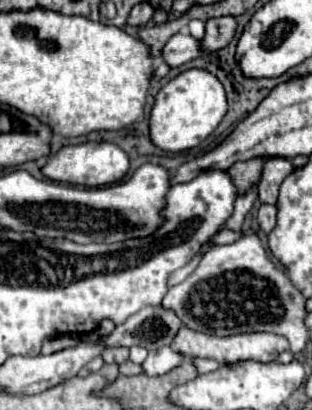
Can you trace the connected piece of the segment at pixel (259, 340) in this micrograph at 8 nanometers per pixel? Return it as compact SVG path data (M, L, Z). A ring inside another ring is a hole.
M181 326L177 336L171 342L171 348L179 354L187 356L199 356L199 358L213 358L217 362L237 362L237 360L257 360L257 362L273 362L277 356L285 350L289 350L287 338L281 338L279 334L271 332L255 332L255 334L235 334L227 338L217 338L201 332L193 332L187 326Z

